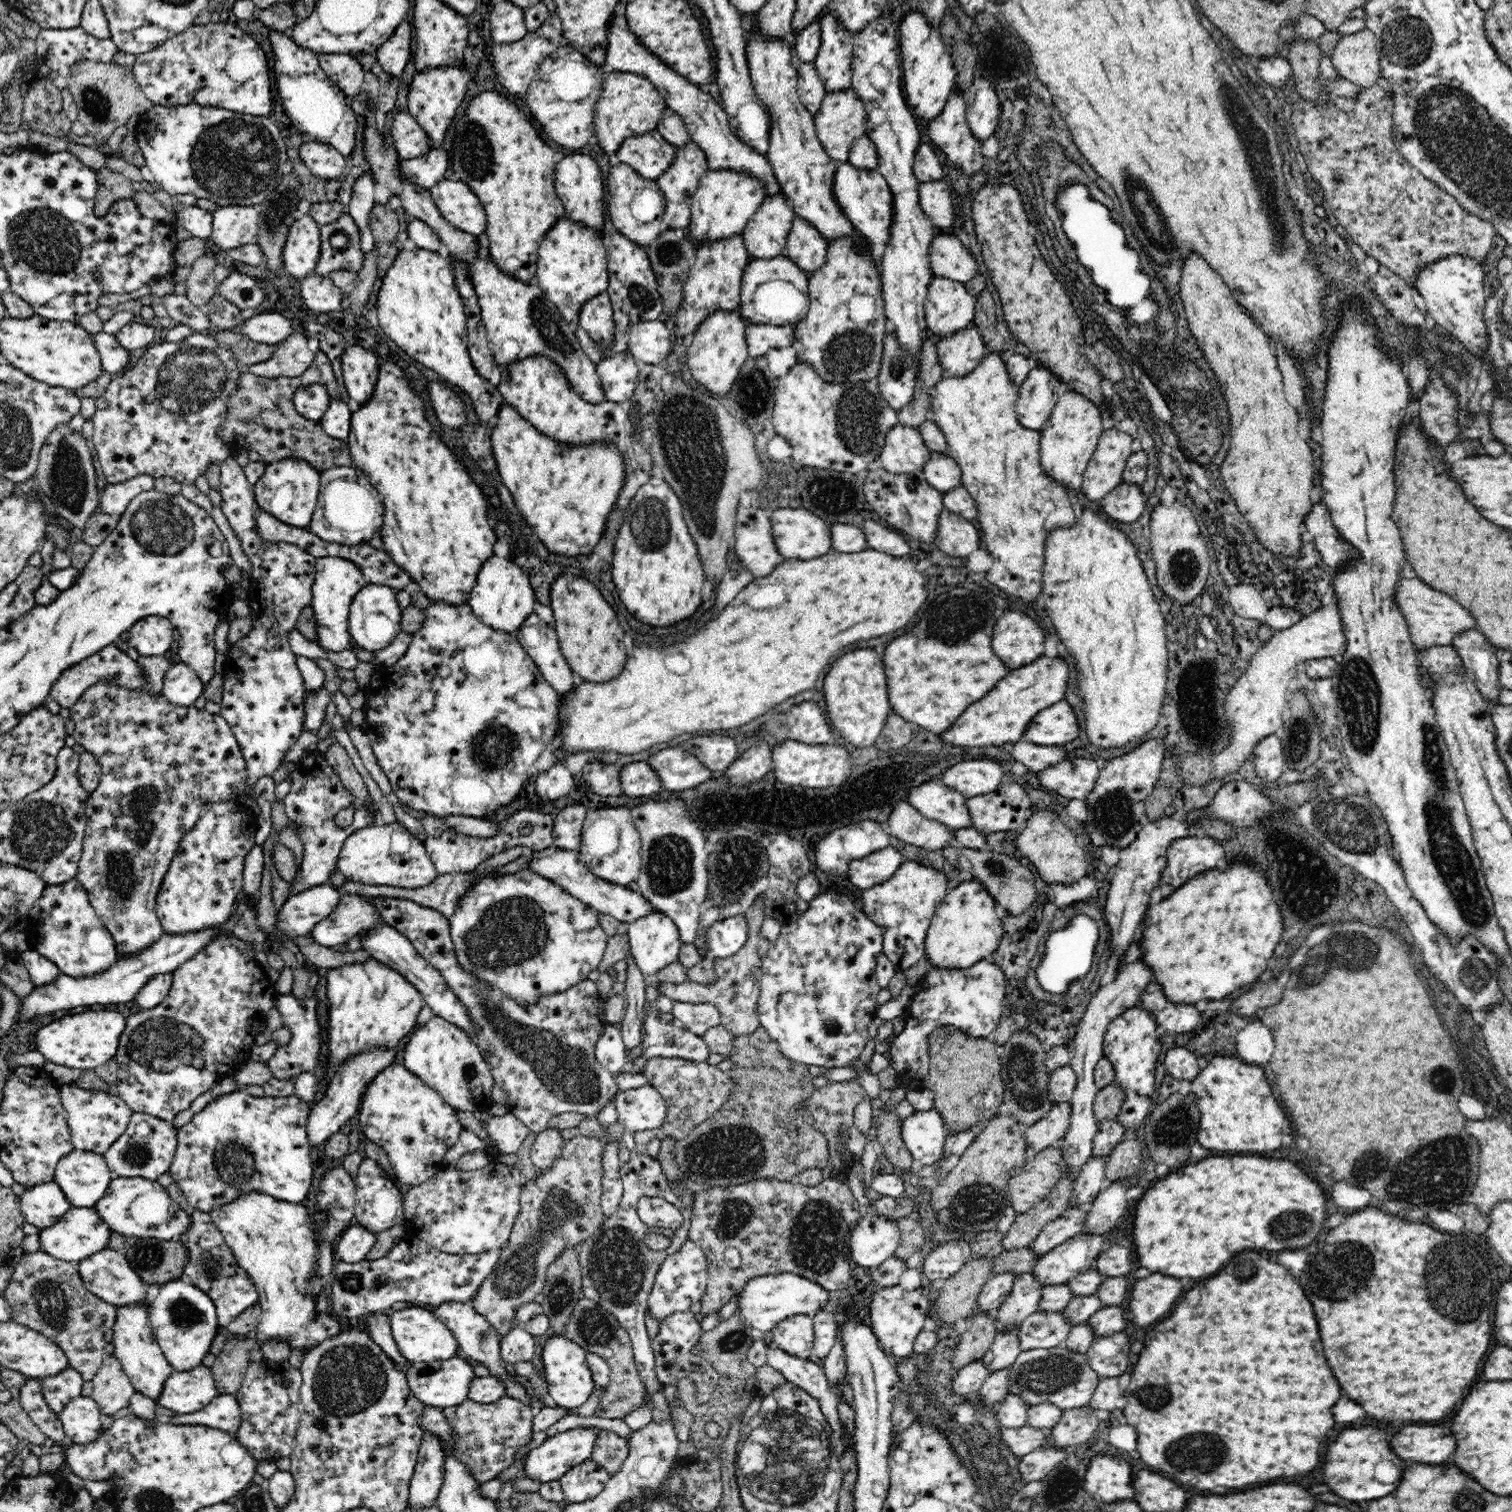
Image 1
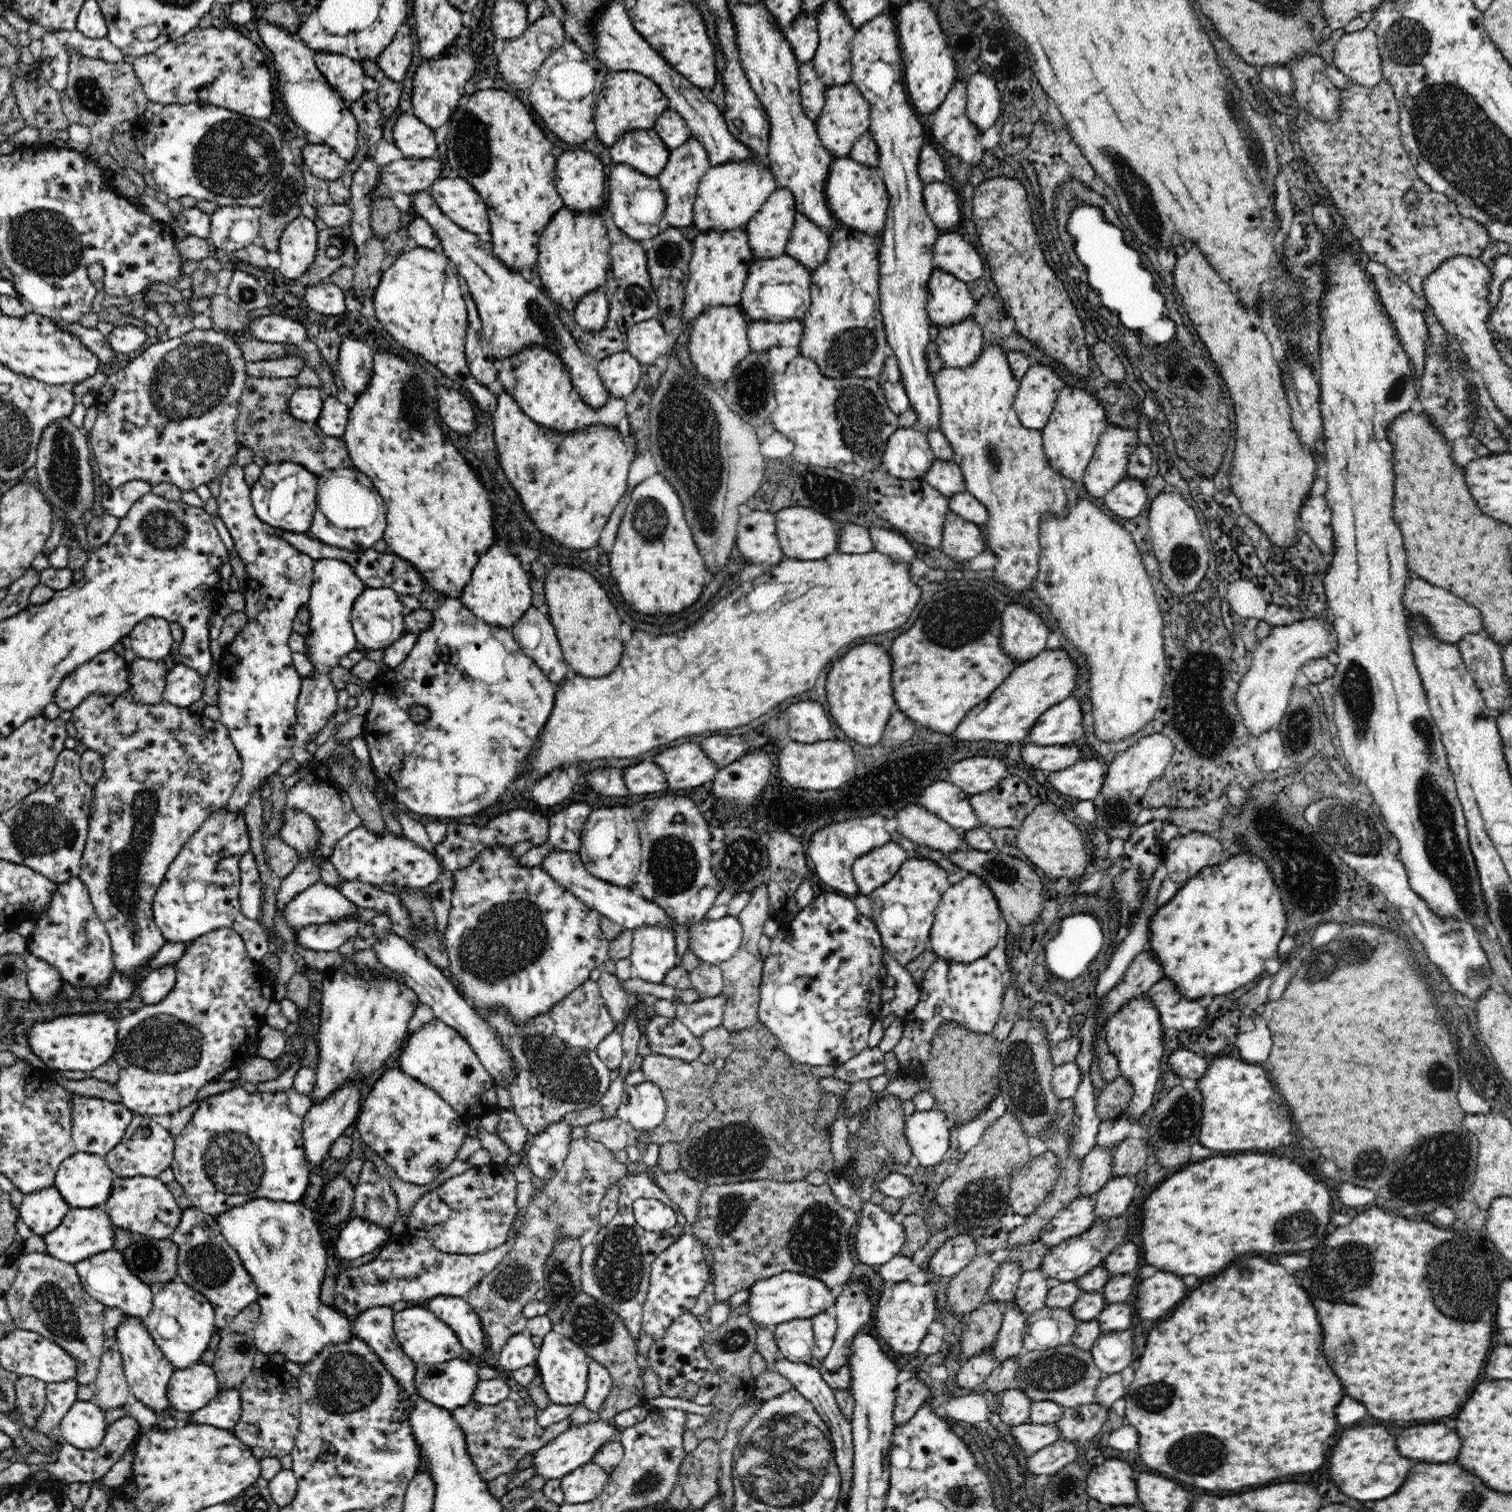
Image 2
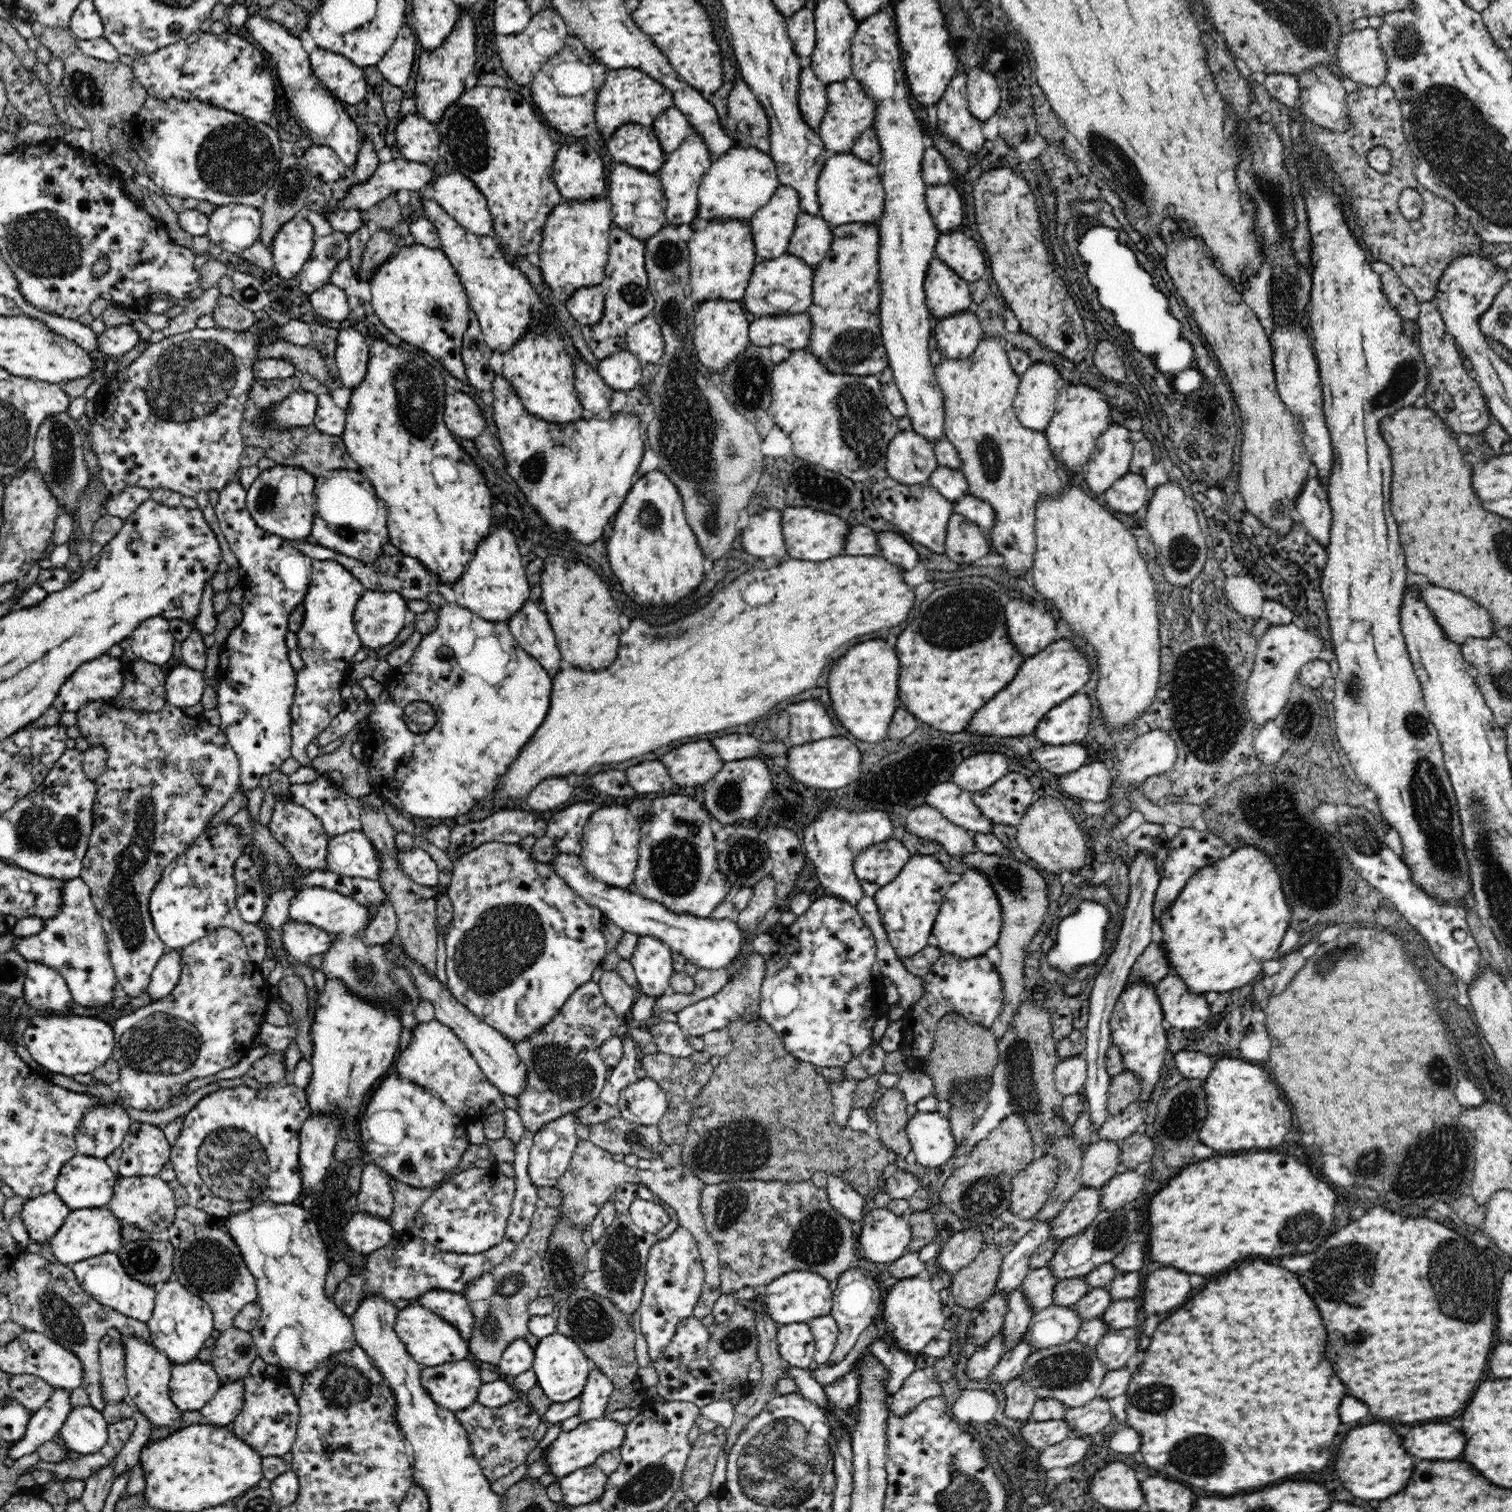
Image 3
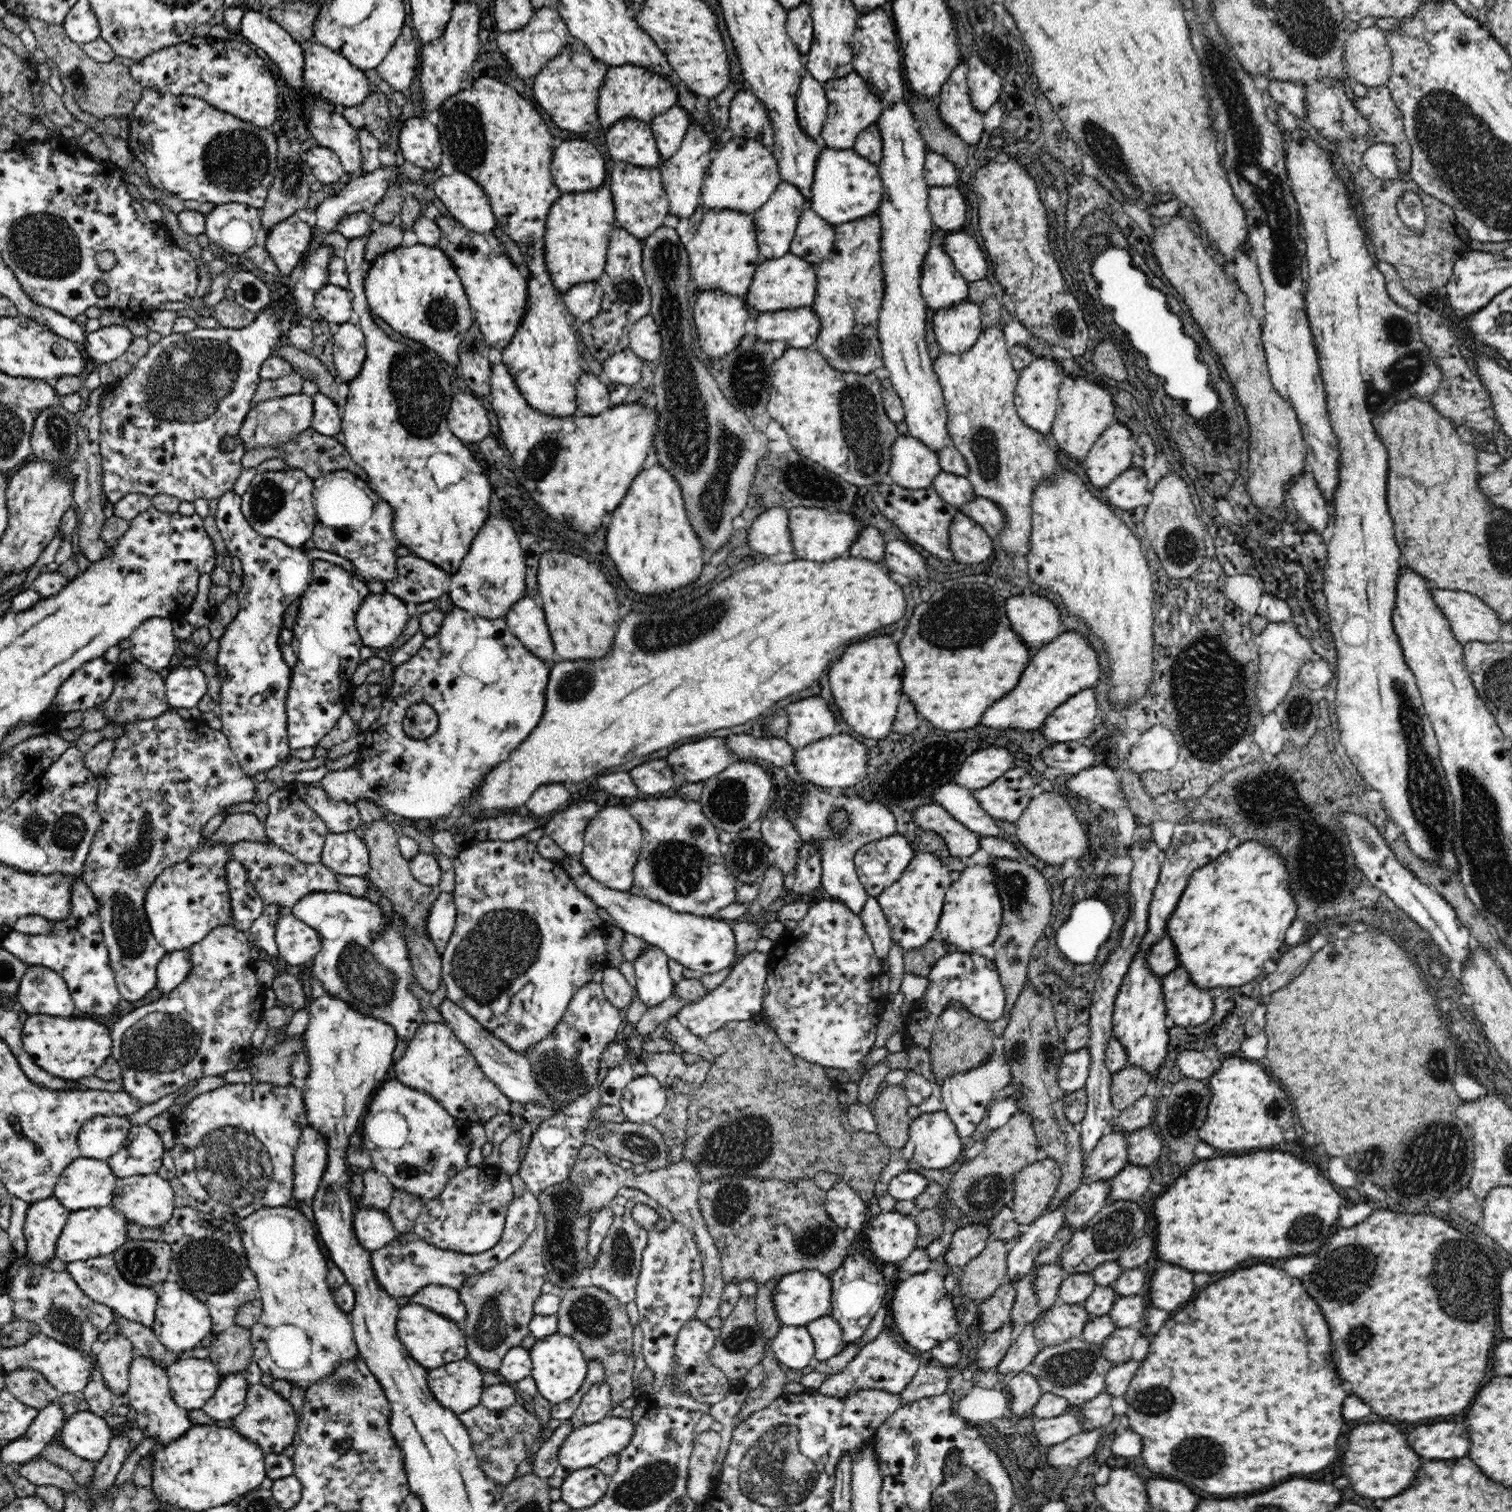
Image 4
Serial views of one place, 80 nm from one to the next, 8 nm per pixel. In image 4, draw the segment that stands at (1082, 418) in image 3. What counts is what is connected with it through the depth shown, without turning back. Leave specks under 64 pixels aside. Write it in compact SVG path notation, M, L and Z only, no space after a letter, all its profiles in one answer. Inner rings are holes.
M1065 375L1058 390L1058 410L1051 426L1054 440L1062 452L1082 462L1106 427L1115 420L1115 400L1104 386L1084 376Z

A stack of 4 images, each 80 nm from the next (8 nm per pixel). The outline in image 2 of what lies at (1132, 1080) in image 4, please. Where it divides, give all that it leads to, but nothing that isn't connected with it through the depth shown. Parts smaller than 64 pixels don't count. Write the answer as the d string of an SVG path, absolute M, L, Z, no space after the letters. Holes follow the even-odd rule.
M1122 1075L1107 1081L1097 1098L1095 1111L1101 1120L1113 1119L1120 1115L1134 1096L1131 1082Z

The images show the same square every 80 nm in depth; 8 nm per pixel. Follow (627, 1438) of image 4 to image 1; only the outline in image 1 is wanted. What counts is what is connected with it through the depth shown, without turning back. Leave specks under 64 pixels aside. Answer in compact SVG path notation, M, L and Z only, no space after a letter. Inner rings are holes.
M593 1426L576 1427L555 1436L547 1437L542 1444L530 1450L530 1454L525 1459L525 1467L523 1468L525 1476L539 1480L542 1483L550 1482L550 1480L559 1480L561 1476L564 1476L565 1472L568 1472L568 1469L590 1460L594 1443L599 1437L601 1430Z

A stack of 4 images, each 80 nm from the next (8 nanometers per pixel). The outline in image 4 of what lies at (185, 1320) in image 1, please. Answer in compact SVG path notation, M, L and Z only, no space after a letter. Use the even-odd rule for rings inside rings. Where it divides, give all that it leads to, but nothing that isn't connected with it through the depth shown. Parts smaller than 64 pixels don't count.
M164 1281L157 1294L157 1307L155 1310L155 1321L151 1326L154 1334L164 1346L171 1348L176 1354L184 1354L199 1346L202 1338L211 1332L212 1319L209 1308L195 1296L182 1290L179 1284L173 1281Z

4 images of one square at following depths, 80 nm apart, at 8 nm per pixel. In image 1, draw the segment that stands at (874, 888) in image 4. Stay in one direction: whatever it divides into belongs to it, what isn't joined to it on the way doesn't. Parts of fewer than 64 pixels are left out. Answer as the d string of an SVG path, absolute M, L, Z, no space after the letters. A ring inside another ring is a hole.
M886 846L862 859L853 860L849 864L848 879L856 888L867 891L890 879L903 860L900 849Z

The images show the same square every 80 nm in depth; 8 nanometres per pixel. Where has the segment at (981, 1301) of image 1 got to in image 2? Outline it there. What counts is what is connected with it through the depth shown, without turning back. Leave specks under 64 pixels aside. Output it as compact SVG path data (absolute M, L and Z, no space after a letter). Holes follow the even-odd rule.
M1015 1260L1004 1261L997 1270L994 1280L990 1283L987 1298L997 1300L1001 1304L1016 1294L1024 1269Z

